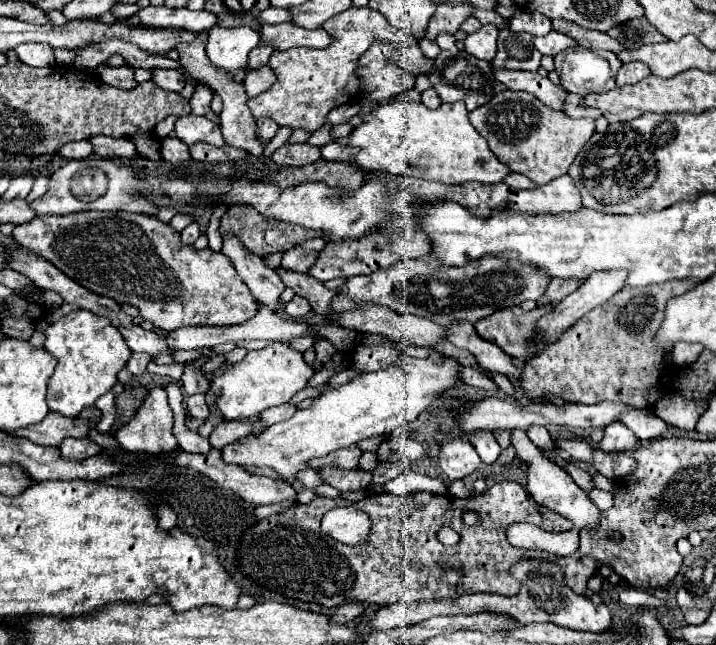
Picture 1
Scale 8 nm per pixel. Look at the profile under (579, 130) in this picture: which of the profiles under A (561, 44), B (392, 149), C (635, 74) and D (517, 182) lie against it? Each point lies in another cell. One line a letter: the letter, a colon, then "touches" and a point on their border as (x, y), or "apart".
A: apart
B: touches (487, 143)
C: apart
D: touches (526, 177)

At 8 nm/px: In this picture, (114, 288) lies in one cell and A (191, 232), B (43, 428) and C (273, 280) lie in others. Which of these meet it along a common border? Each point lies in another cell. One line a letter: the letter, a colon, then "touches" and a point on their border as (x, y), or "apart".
A: touches (183, 241)
B: apart
C: touches (239, 276)

